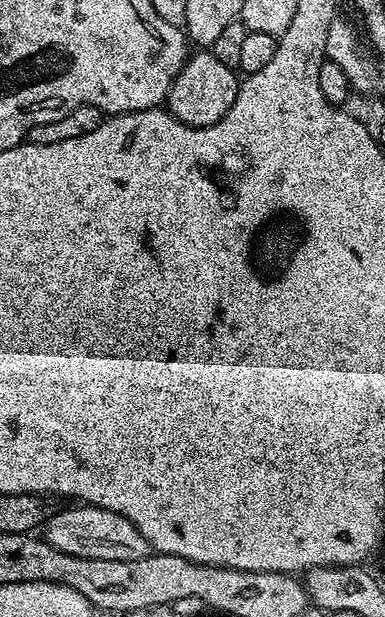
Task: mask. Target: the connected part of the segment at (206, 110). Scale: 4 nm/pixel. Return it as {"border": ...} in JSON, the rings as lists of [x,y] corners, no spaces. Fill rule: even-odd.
{"border":[[[196,49],[171,82],[166,109],[178,122],[184,122],[187,126],[212,126],[222,120],[229,108],[233,108],[240,81],[240,75],[232,67],[221,64],[221,60],[217,60],[210,49]]]}

